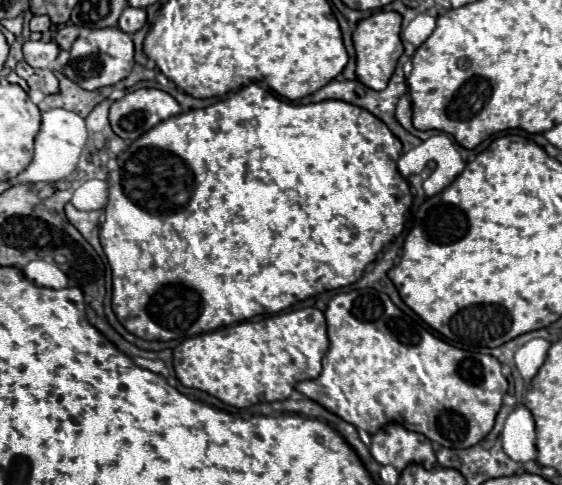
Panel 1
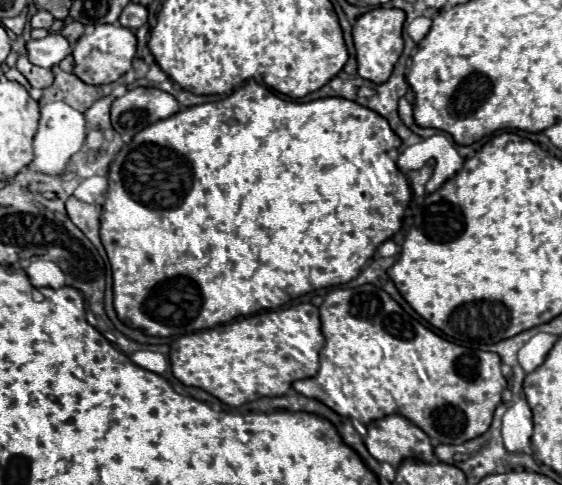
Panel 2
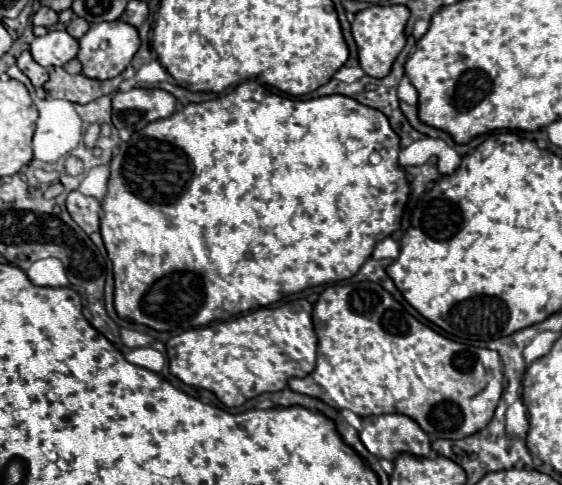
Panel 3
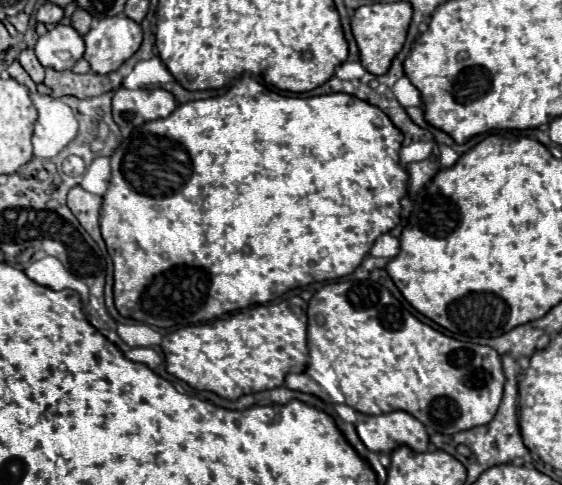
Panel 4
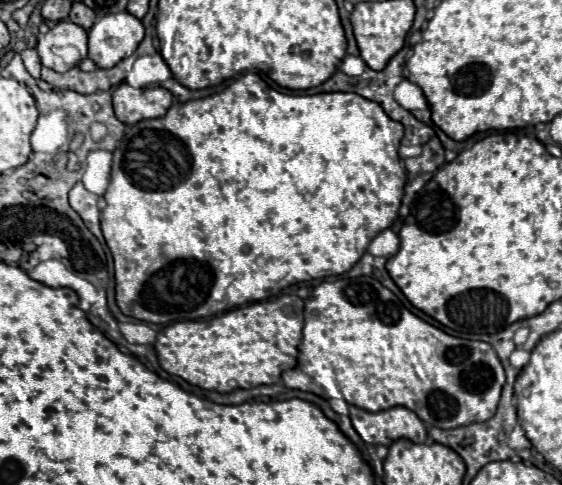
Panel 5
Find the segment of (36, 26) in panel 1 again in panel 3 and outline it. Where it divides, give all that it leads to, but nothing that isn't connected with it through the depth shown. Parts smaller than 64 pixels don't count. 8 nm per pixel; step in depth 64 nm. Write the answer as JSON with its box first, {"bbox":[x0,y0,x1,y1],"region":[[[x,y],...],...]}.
{"bbox":[32,6,58,28],"region":[[[42,6],[42,8],[34,14],[32,22],[34,22],[34,26],[46,26],[46,28],[52,28],[52,26],[58,24],[58,12],[52,10],[52,8],[48,8],[48,6]]]}

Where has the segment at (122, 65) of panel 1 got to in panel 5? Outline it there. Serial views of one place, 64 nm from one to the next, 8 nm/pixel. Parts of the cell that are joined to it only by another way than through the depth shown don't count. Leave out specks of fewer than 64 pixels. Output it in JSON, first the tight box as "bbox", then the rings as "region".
{"bbox":[88,12,144,68],"region":[[[130,12],[102,16],[88,30],[88,58],[100,68],[112,68],[122,58],[130,56],[144,38],[142,22]]]}

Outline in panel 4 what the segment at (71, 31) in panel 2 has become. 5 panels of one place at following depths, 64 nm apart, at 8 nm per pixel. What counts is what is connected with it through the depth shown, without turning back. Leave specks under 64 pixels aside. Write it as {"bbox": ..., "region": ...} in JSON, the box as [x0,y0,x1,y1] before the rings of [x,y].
{"bbox":[70,8,92,34],"region":[[[76,8],[74,14],[70,16],[70,24],[72,24],[80,34],[86,34],[86,32],[90,30],[90,26],[92,26],[92,16],[90,16],[86,10]]]}

